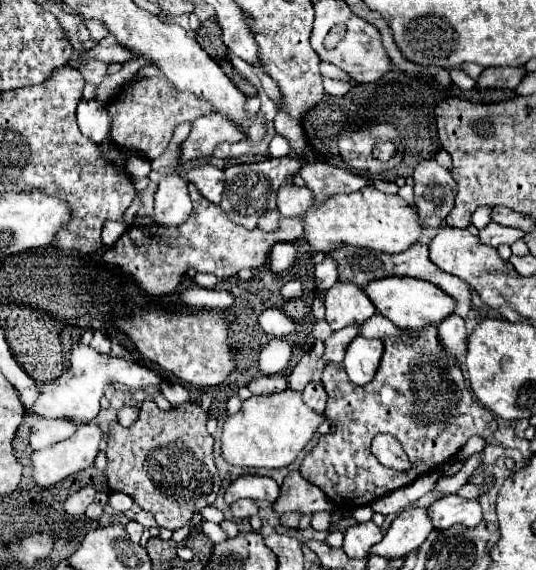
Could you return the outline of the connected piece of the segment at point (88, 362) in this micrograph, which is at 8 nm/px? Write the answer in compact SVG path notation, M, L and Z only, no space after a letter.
M81 341L73 345L69 361L71 361L71 371L73 371L71 379L65 385L59 385L59 389L51 393L41 393L31 405L29 409L31 413L49 417L49 419L67 419L71 423L83 425L83 423L91 423L97 417L99 399L107 385L123 383L123 385L129 385L131 389L143 389L143 387L159 387L163 381L153 369L147 369L143 365L129 363L125 359L117 359L111 355L99 355L93 347L83 345Z

